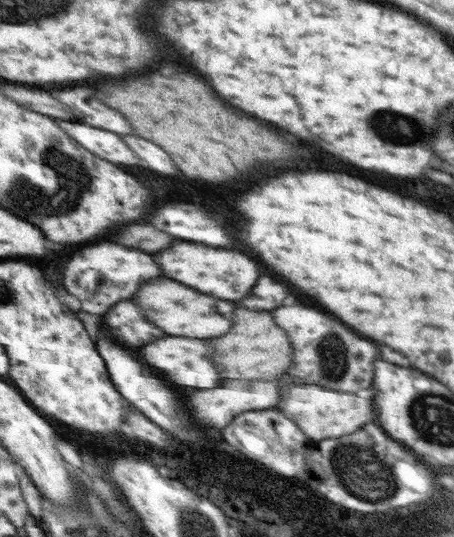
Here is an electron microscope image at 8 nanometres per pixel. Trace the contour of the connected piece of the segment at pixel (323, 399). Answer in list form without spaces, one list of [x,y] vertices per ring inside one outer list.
[[[304,383],[284,385],[284,387],[280,385],[280,403],[276,405],[276,408],[288,415],[288,418],[295,420],[304,434],[314,441],[322,441],[324,438],[342,438],[376,420],[375,404],[372,403],[372,398],[364,399],[358,395]]]

